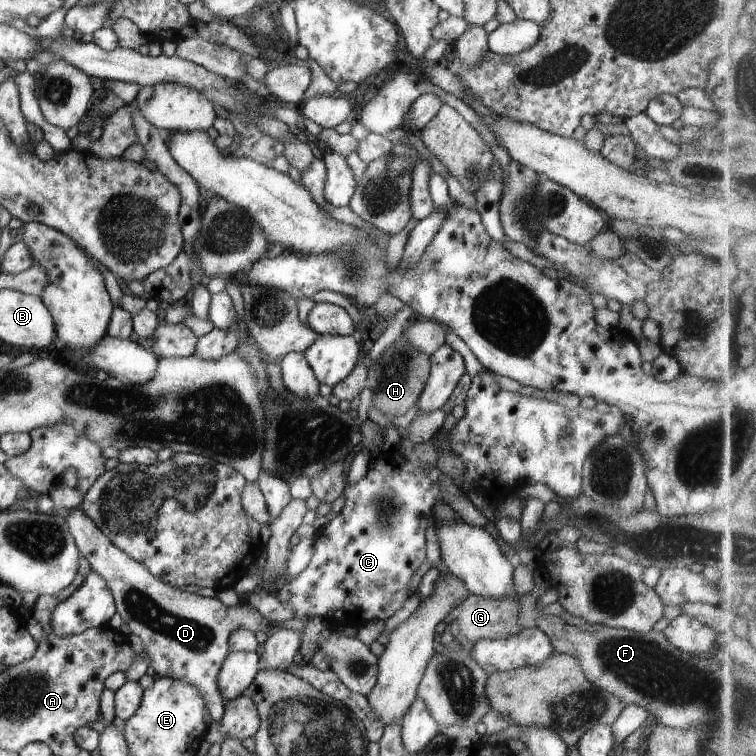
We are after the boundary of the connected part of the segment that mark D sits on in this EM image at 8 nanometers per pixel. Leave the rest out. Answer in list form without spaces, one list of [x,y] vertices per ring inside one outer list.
[[[81,508],[70,509],[65,521],[81,556],[88,560],[91,570],[105,578],[115,600],[115,609],[124,620],[124,630],[144,643],[156,674],[180,679],[200,689],[207,704],[209,722],[219,723],[225,702],[218,690],[217,676],[228,656],[231,634],[244,629],[254,634],[265,632],[270,636],[280,629],[252,606],[240,603],[226,607],[217,597],[190,594],[163,583],[142,563],[114,546]]]

